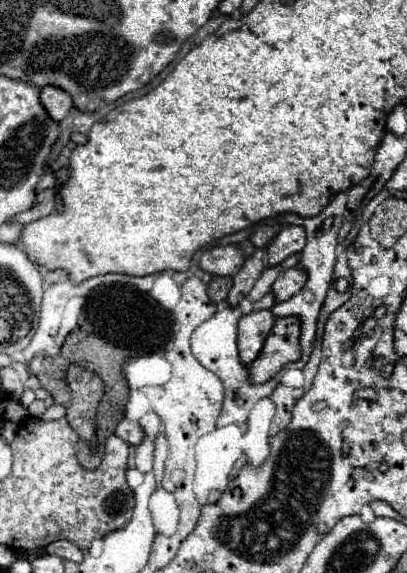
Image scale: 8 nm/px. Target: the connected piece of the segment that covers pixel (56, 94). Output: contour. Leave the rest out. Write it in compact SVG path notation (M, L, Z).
M43 87L41 89L41 105L45 107L45 111L49 113L49 117L55 123L63 121L69 115L69 111L73 109L71 95L65 93L63 89L57 89L57 87Z

